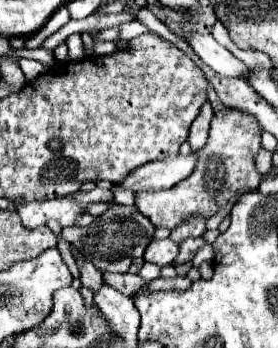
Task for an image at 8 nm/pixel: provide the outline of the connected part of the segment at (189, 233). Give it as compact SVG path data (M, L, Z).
M195 215L195 217L183 221L179 227L175 227L175 229L171 231L171 239L173 239L175 243L181 243L181 241L185 241L187 237L201 237L201 235L205 233L205 229L207 229L207 219Z

